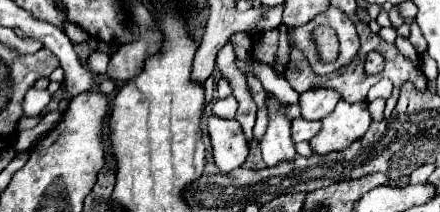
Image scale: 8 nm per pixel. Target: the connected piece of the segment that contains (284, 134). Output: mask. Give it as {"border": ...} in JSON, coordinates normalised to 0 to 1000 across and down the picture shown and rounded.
{"border":[[[625,462],[607,481],[611,580],[593,660],[593,717],[607,783],[670,755],[670,689],[661,651],[661,580],[684,547],[682,500],[648,500]]]}

